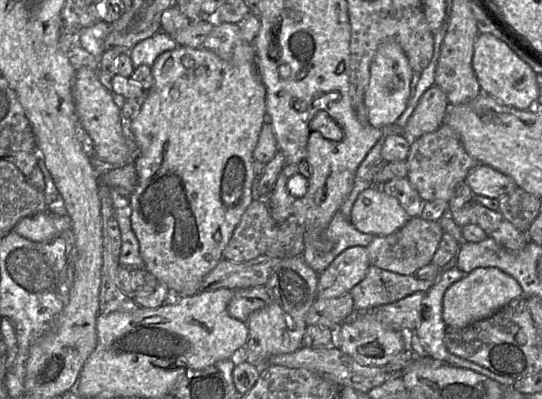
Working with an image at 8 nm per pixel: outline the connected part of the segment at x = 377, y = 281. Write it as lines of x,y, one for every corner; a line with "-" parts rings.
370,266
364,279
350,289
355,310
370,310
395,303
416,292
427,293
436,280
422,281

